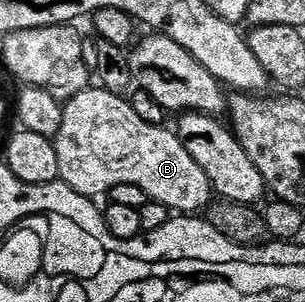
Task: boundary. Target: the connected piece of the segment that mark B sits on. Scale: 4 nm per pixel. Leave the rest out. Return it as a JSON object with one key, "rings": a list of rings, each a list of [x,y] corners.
{"rings":[[[88,86],[81,94],[63,104],[61,130],[53,137],[61,170],[59,179],[77,194],[92,198],[106,197],[115,186],[141,186],[148,201],[164,204],[175,214],[199,214],[212,203],[213,191],[205,171],[193,160],[189,151],[170,127],[150,124],[133,110],[130,99],[110,92],[102,86]]]}

